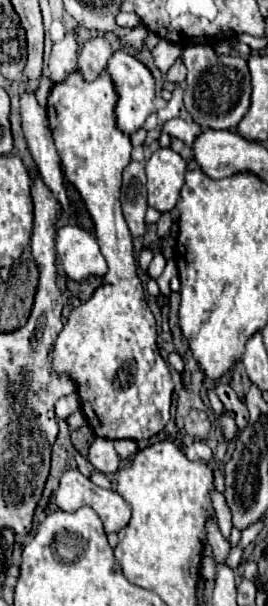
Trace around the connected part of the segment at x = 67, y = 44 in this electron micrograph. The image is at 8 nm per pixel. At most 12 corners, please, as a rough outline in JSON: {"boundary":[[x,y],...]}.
{"boundary":[[67,32],[53,44],[49,58],[51,82],[77,68],[79,42]]}

